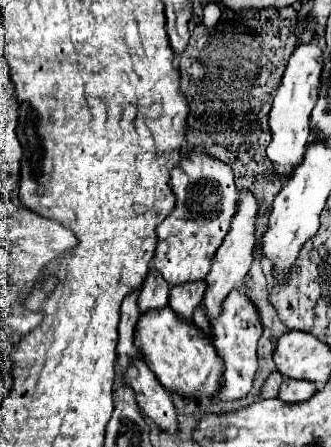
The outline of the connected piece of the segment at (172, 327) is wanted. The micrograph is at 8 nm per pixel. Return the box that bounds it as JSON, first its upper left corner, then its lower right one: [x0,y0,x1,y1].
[136,306,222,398]

